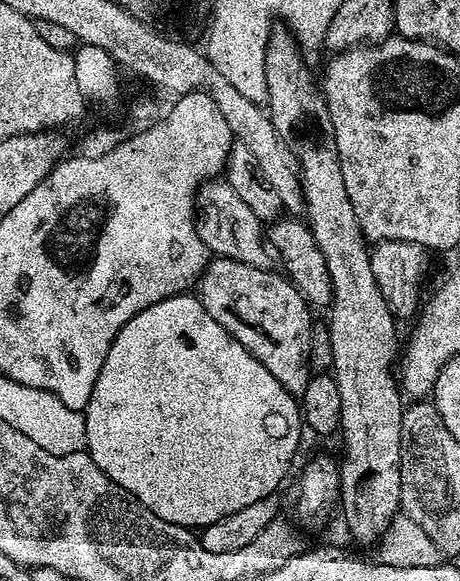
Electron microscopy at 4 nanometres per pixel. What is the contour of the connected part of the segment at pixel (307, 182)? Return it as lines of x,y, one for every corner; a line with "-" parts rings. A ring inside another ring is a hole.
282,28
272,29
269,40
267,41
267,51
265,52
265,82
267,84
267,100
265,103
266,109
271,115
271,122
277,128
277,132
281,136
281,140
287,143
291,153
294,154
296,162
299,163
299,179
301,180
301,188
303,189
303,204
305,207
305,221
307,227
313,232
313,240
317,240
317,248
321,248
321,256
325,256
325,268
329,268
329,280
331,281
331,300
329,307
331,313
331,322
326,323
327,331
329,332
329,340
333,348
333,364
330,368
330,373
333,375
335,383
337,384
337,392
341,392
341,420
339,421
339,430
343,434
343,458
341,457
341,465
339,467
339,496
337,499
338,505
343,505
343,522
347,525
347,530
350,536
361,544
374,545
382,538
387,526
391,523
401,510
399,501
401,500
401,420
403,419
403,411
405,409
404,395
401,393
400,387
397,385
397,378
391,375
391,364
396,363
397,360
397,346
395,350
395,321
396,315
387,307
385,300
381,296
381,288
377,288
377,280
373,280
373,268
371,267
371,250
369,249
368,239
364,238
359,221
357,220
357,212
353,212
353,204
349,200
349,192
345,192
345,176
341,176
341,160
337,156
337,140
333,132
333,120
329,116
329,108
327,107
327,100
323,96
320,83
311,75
311,70
307,67
307,62
304,51
301,49
298,42
295,41
294,34
290,29

